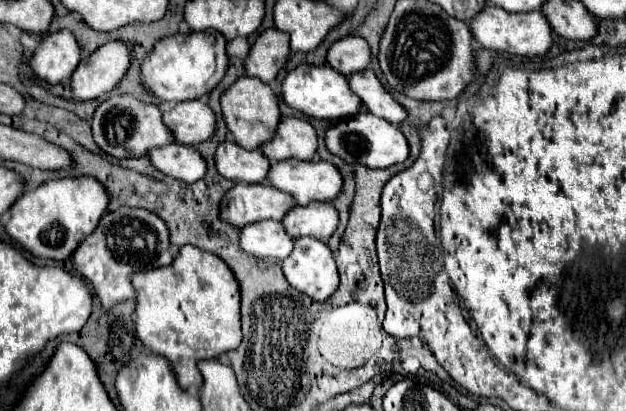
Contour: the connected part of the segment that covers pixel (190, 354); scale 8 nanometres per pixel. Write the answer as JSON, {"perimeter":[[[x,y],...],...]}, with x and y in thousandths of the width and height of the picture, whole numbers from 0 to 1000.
{"perimeter":[[[308,596],[286,606],[286,620],[267,650],[222,659],[209,669],[219,708],[216,727],[216,815],[248,864],[260,864],[280,903],[283,932],[292,951],[315,951],[324,932],[315,878],[343,873],[353,854],[369,854],[385,835],[385,766],[382,766],[382,693],[369,655],[340,616]]]}

